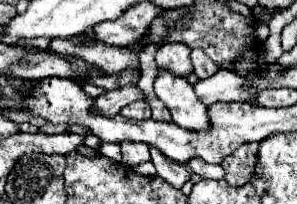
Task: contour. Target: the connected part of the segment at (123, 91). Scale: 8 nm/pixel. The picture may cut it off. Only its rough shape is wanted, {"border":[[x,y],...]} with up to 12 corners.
{"border":[[137,86],[107,90],[95,98],[111,118],[123,106],[143,100]]}

